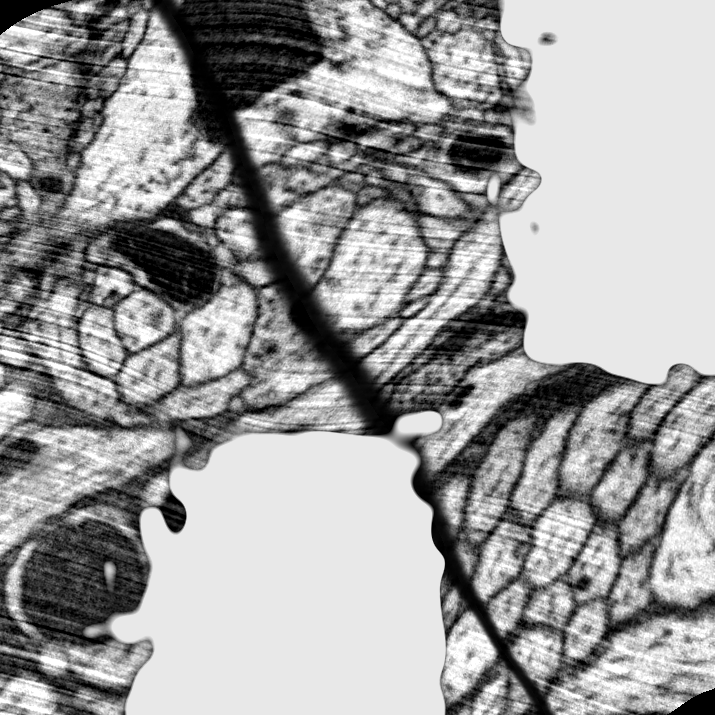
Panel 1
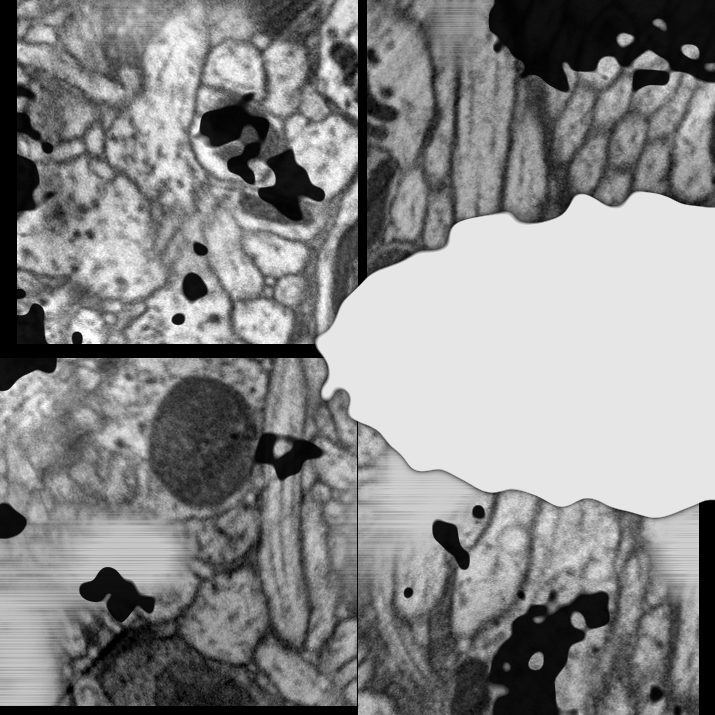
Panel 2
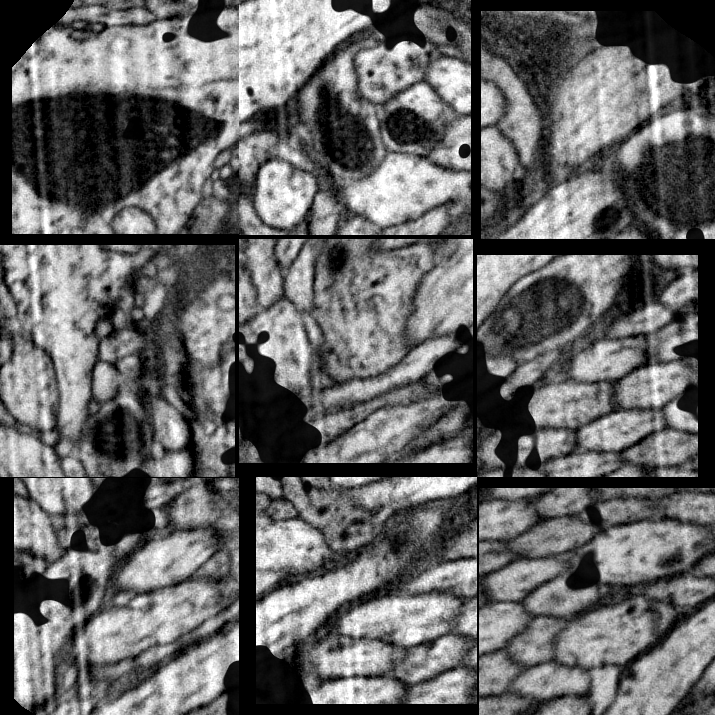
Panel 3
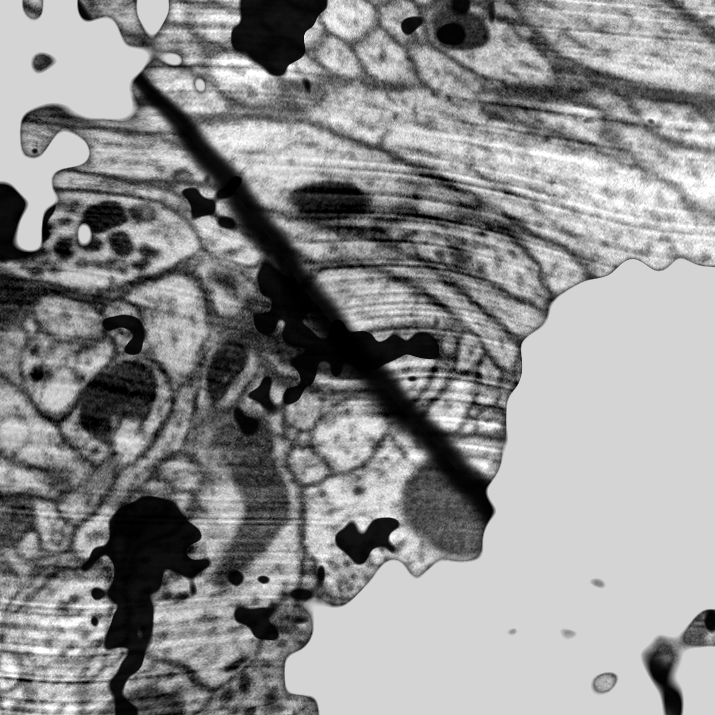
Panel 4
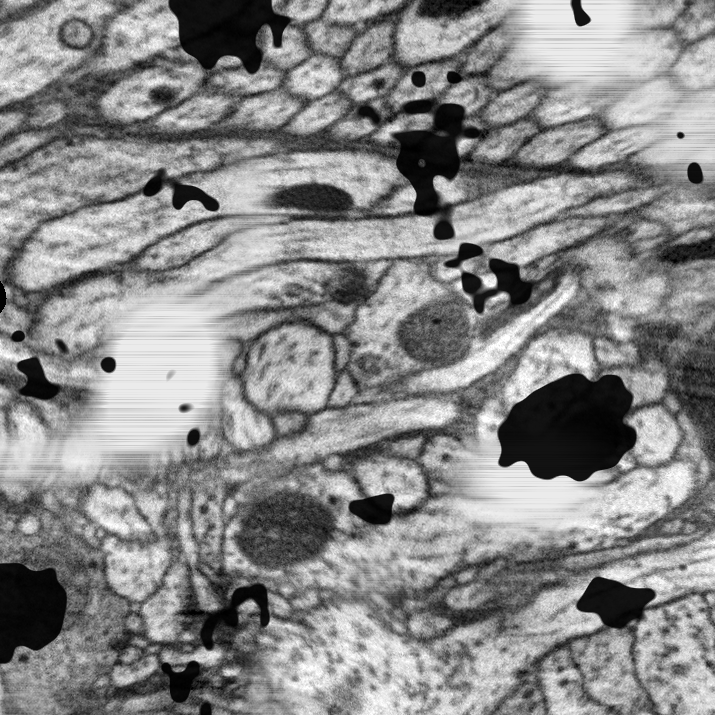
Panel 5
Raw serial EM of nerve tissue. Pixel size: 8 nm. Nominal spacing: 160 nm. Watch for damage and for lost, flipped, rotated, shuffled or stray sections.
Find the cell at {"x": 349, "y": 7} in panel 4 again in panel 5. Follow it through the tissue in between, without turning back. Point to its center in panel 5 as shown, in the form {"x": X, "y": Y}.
{"x": 316, "y": 77}

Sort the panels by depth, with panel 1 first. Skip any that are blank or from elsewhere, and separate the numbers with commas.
1, 3, 5, 2, 4

